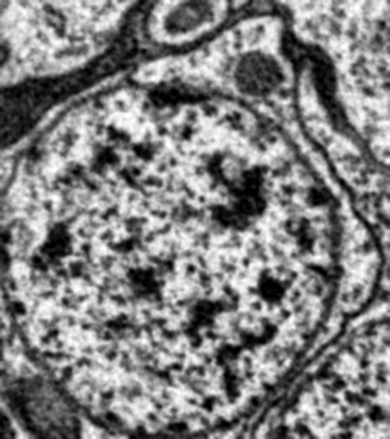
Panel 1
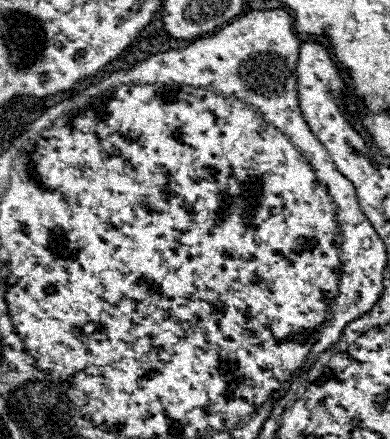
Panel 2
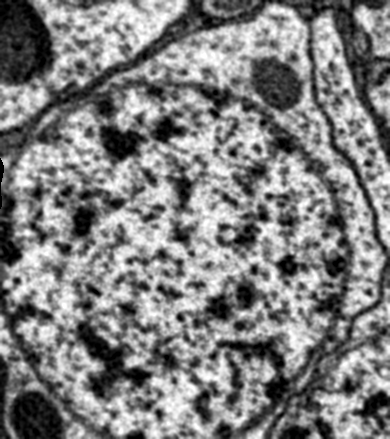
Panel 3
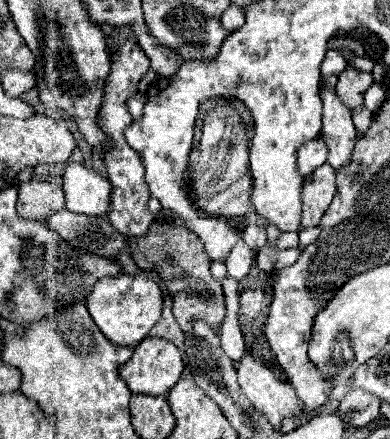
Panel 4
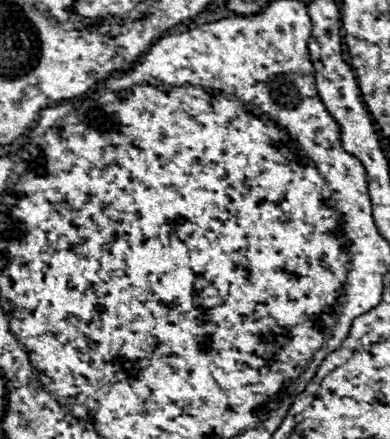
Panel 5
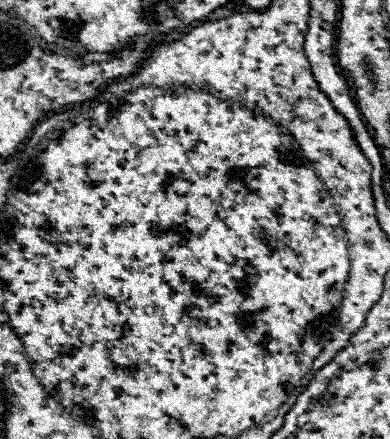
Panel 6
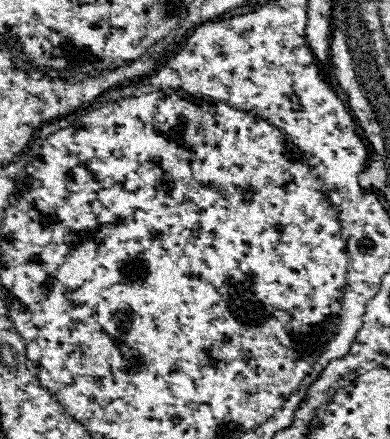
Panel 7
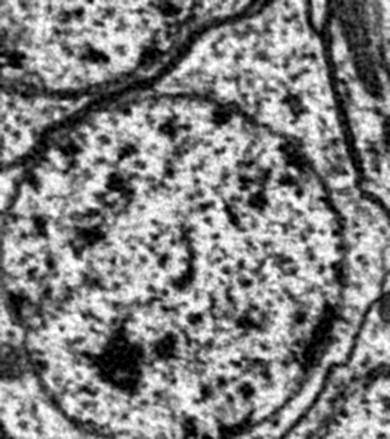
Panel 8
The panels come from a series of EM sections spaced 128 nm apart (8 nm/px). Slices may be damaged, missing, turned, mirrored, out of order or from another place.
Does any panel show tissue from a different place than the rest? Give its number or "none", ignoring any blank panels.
4

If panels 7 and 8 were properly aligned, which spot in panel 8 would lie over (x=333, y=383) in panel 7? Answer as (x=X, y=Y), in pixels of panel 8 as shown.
(x=333, y=383)

